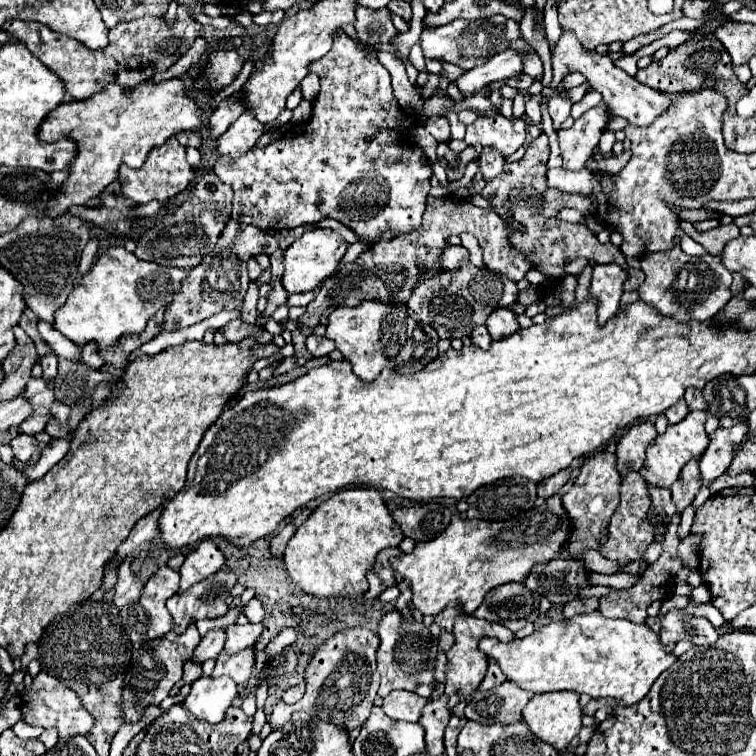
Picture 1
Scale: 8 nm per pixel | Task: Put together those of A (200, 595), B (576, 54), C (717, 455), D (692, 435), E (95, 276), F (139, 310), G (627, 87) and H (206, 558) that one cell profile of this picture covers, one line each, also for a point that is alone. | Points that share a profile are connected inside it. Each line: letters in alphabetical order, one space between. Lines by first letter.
A
B G
C
D
E F
H

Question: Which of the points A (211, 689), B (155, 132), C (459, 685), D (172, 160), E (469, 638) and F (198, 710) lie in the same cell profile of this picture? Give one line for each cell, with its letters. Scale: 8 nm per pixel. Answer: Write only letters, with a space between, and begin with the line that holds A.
A F
B
C E
D

